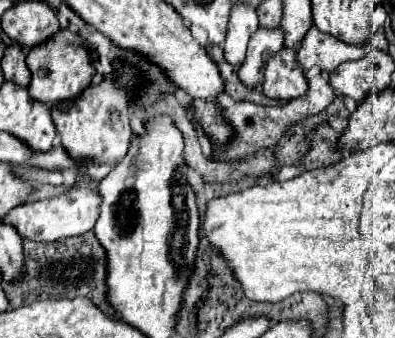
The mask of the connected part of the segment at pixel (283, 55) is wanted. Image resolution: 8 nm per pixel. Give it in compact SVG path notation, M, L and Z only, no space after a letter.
M281 48L265 66L263 94L277 100L293 100L303 96L307 90L307 80L295 64L297 48Z

